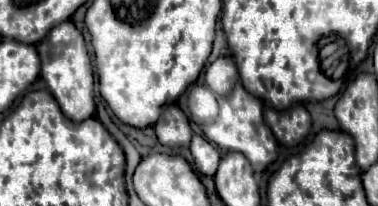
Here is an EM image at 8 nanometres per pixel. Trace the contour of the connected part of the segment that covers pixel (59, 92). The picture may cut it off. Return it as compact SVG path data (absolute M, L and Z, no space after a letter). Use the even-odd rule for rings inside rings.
M68 20L52 28L52 32L38 44L38 54L42 60L42 78L46 80L50 92L58 100L64 116L72 122L82 122L94 116L94 94L92 94L92 64L86 50L84 36L76 30L76 26Z

